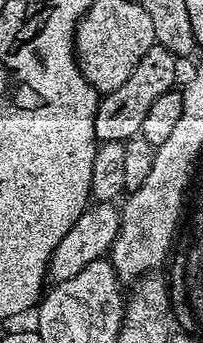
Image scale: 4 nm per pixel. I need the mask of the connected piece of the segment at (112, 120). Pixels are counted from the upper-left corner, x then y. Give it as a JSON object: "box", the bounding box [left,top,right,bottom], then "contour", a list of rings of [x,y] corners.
{"box":[94,45,179,144],"contour":[[[155,45],[144,52],[144,57],[140,59],[140,64],[132,68],[132,76],[120,84],[111,94],[105,95],[98,103],[98,111],[94,113],[94,127],[99,143],[121,142],[123,144],[129,138],[137,138],[141,135],[142,125],[148,111],[152,108],[159,96],[164,96],[164,92],[175,89],[178,78],[179,59],[175,58],[168,48]]]}

